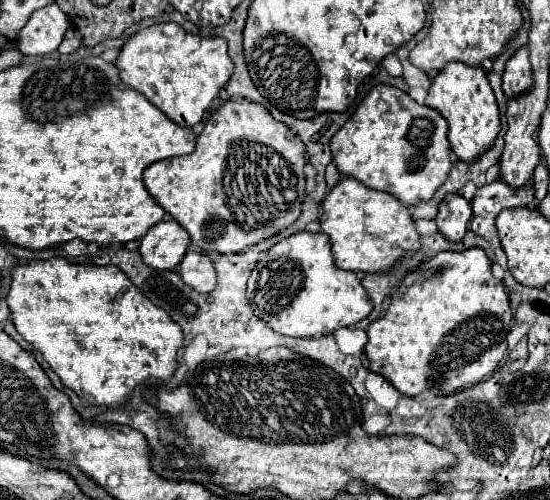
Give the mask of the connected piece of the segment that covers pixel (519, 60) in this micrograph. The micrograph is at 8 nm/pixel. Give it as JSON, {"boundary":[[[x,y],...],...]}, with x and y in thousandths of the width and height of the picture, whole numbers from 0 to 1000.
{"boundary":[[[945,96],[938,108],[924,120],[916,152],[913,152],[913,176],[924,196],[938,196],[945,188],[956,188],[967,168],[967,132],[960,120],[960,100]]]}

